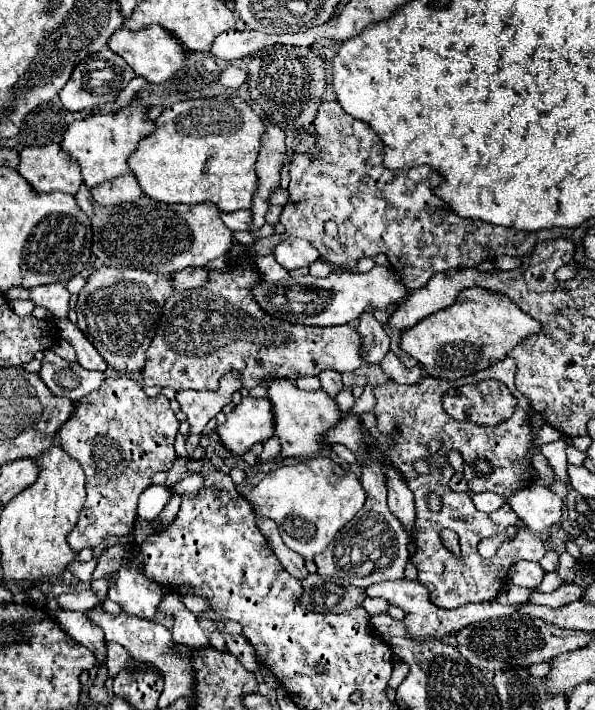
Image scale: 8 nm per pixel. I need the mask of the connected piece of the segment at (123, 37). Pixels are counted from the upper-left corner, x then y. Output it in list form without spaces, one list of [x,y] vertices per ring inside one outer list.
[[[157,24],[141,28],[137,32],[119,28],[109,38],[107,46],[109,46],[109,50],[113,50],[121,58],[125,58],[125,62],[135,70],[135,76],[141,76],[147,82],[165,82],[165,80],[173,78],[175,72],[181,70],[187,60],[187,54],[181,50],[181,44],[177,44],[177,38]]]

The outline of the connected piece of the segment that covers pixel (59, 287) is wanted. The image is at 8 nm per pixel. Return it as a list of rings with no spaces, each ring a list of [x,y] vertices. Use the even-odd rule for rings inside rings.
[[[63,284],[37,286],[31,290],[31,298],[35,306],[45,306],[57,320],[67,318],[69,312],[69,292]]]

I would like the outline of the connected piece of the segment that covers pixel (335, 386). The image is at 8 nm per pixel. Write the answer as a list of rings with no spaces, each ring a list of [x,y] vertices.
[[[323,370],[319,374],[319,380],[321,380],[321,390],[325,390],[331,398],[335,398],[341,392],[341,388],[343,388],[341,374],[335,372],[335,370]]]

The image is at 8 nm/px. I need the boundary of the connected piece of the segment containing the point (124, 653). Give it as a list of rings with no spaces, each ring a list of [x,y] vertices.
[[[108,643],[107,647],[107,661],[108,677],[114,678],[125,666],[125,664],[131,660],[131,656],[128,651],[117,643]]]

